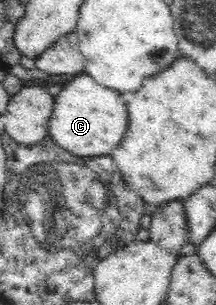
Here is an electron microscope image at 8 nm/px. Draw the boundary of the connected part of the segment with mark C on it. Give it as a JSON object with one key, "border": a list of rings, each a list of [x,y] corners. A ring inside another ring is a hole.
{"border":[[[84,72],[68,81],[55,95],[47,123],[49,138],[53,138],[63,150],[85,158],[109,155],[119,146],[126,128],[127,112],[119,104],[119,94],[103,88]]]}

